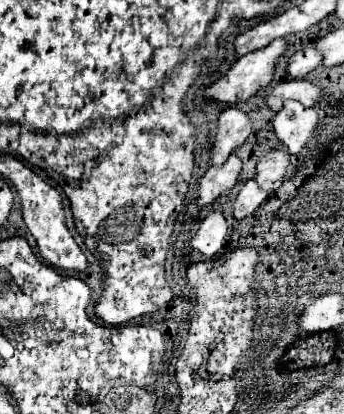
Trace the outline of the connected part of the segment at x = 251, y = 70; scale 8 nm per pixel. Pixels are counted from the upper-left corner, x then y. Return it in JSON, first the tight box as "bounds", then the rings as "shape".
{"bounds":[204,39,288,105],"shape":[[[276,39],[270,43],[270,47],[240,57],[224,77],[206,89],[204,97],[212,103],[228,105],[246,101],[250,95],[254,95],[258,89],[264,89],[272,81],[276,61],[284,55],[286,47],[288,45],[284,39]]]}

